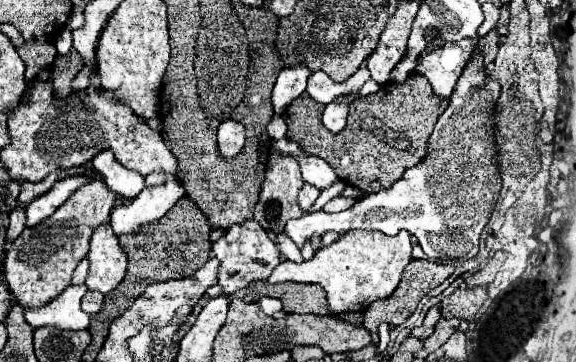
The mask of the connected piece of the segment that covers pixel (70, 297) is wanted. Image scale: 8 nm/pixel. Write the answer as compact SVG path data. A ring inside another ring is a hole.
M70 285L50 305L44 305L40 309L26 309L24 317L32 327L56 327L56 329L74 329L74 331L88 329L90 315L80 309L80 299L84 297L84 293L86 293L84 285Z

